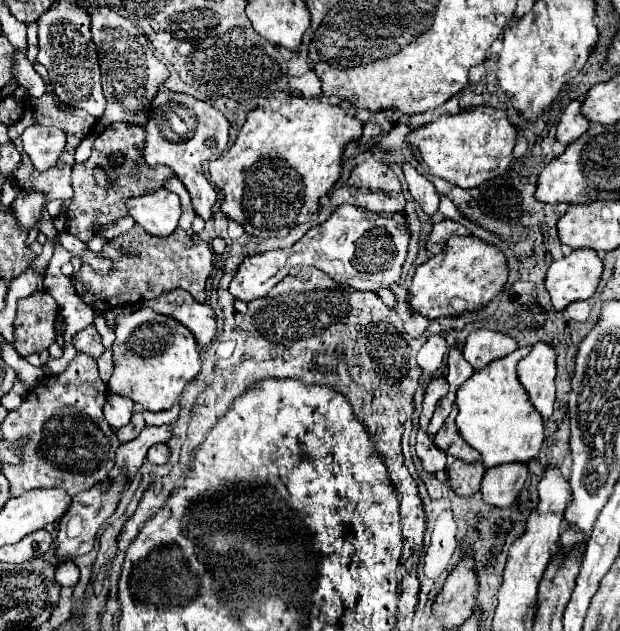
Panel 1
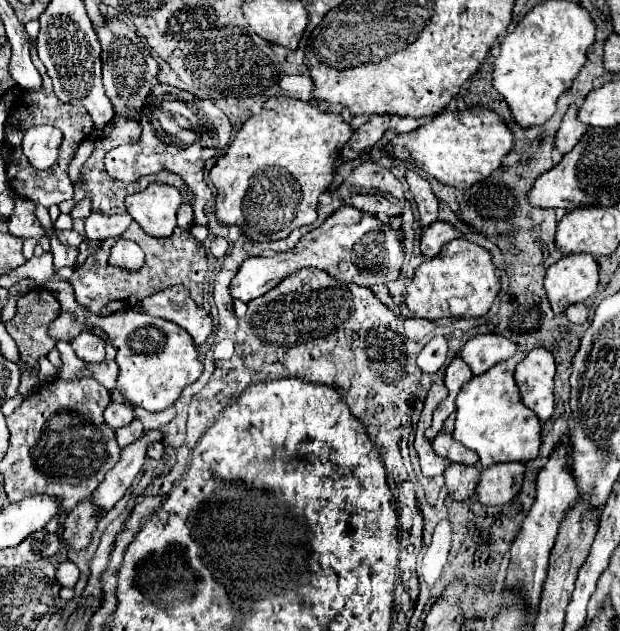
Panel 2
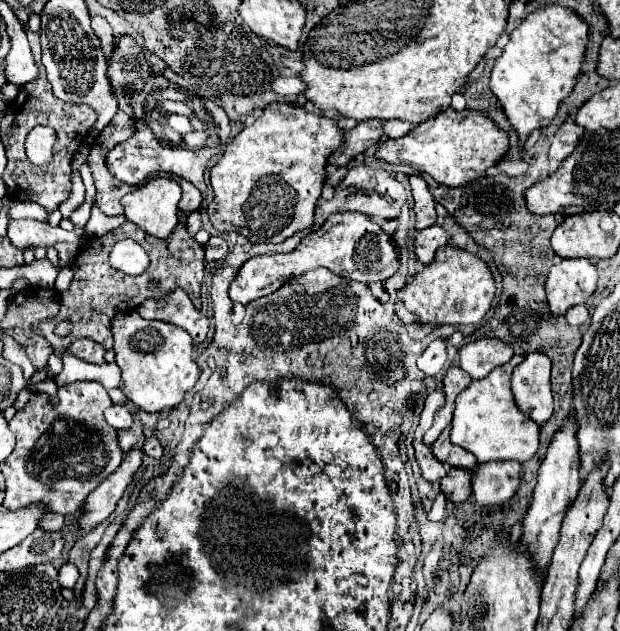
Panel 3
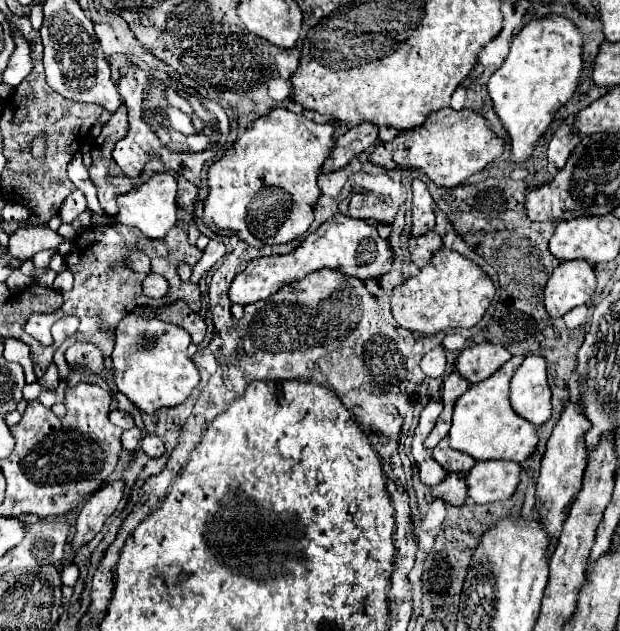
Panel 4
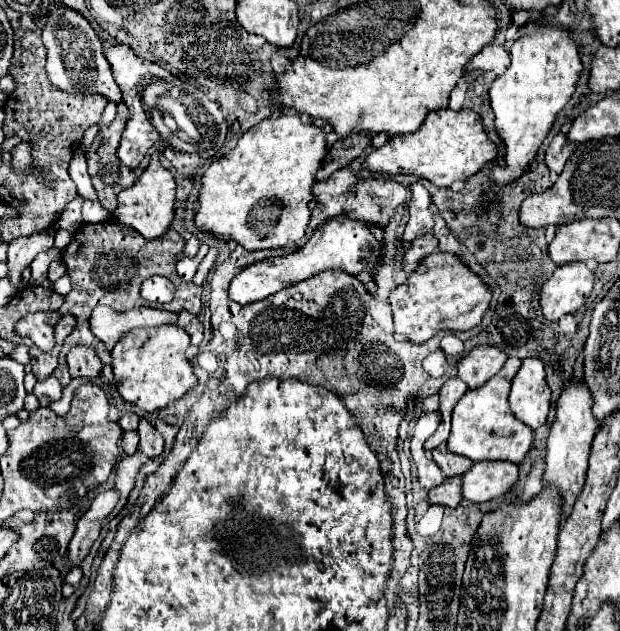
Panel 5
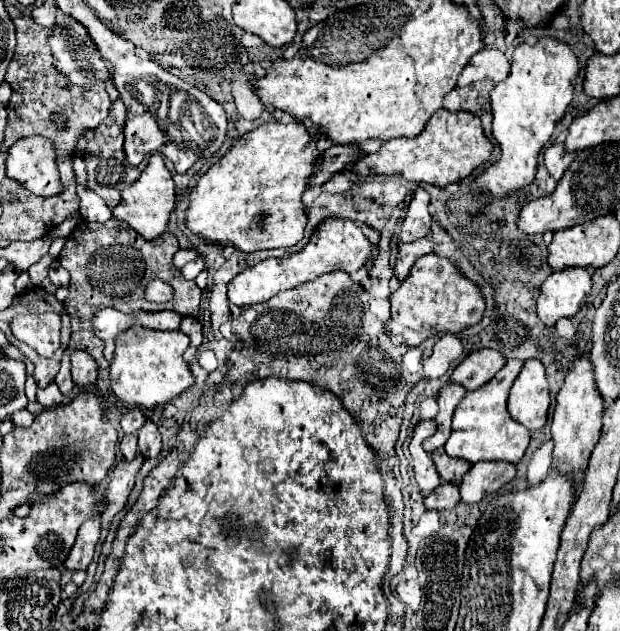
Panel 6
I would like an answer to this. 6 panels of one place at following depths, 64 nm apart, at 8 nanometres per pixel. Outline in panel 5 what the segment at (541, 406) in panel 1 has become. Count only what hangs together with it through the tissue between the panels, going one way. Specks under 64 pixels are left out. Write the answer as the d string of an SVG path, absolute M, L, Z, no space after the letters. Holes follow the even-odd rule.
M536 358L522 362L512 380L510 410L530 428L540 428L550 412L550 388L544 378L544 364Z

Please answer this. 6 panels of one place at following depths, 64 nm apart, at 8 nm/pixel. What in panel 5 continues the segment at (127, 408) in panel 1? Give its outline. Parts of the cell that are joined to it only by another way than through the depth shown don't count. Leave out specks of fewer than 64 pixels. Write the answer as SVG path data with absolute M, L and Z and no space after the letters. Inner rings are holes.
M126 412L126 414L118 420L118 424L122 426L122 430L136 430L136 428L138 428L138 420L140 420L140 416L138 416L136 412Z

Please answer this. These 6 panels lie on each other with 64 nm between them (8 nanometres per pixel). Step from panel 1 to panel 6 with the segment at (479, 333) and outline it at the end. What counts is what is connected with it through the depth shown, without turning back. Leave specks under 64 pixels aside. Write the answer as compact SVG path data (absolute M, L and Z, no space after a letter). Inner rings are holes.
M482 348L468 354L452 372L452 382L462 384L466 390L478 390L484 386L502 366L506 364L506 358L500 356L500 352Z

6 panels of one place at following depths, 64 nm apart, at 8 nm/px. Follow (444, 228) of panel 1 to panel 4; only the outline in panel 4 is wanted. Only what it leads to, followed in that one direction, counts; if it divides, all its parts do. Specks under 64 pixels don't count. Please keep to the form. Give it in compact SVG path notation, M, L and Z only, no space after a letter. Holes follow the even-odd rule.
M430 230L422 236L412 236L408 242L408 250L410 250L410 258L416 266L424 266L432 260L432 254L436 250L442 248L442 236L436 230Z

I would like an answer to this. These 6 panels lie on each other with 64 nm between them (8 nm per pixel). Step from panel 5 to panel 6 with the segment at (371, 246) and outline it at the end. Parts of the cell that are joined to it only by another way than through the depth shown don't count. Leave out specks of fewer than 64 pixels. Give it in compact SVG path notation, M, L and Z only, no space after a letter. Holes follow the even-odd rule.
M328 218L312 232L310 242L300 252L288 258L268 258L240 272L236 280L228 284L228 298L236 306L250 306L250 304L264 302L282 290L290 290L302 282L314 280L324 272L344 270L352 274L370 262L372 252L374 252L374 246L370 244L370 240L364 236L362 228L356 222L344 220L344 218Z

